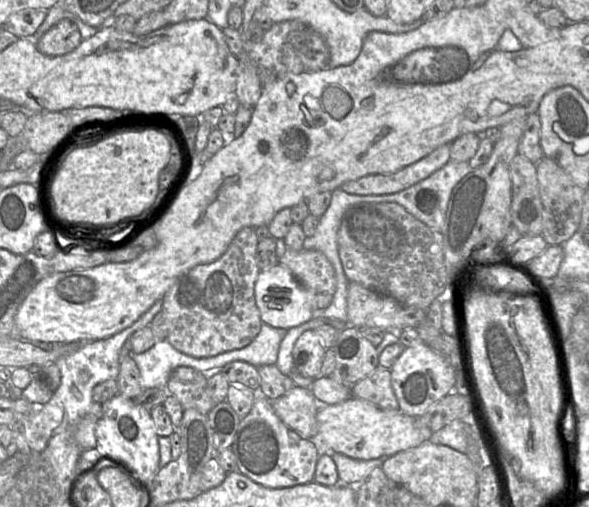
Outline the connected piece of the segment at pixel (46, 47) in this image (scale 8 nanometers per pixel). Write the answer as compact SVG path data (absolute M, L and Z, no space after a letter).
M62 19L35 41L37 49L46 56L63 56L75 50L83 38L75 23Z

